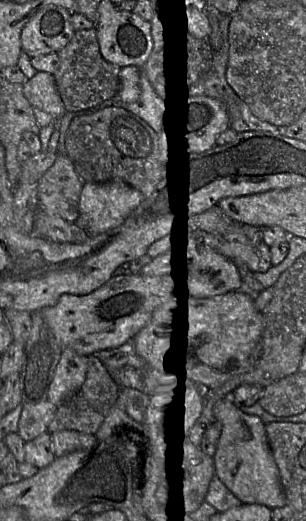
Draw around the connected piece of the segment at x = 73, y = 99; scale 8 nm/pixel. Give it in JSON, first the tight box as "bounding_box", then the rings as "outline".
{"bounding_box":[54,27,120,112],"outline":[[[96,27],[75,31],[70,42],[58,53],[60,67],[54,74],[57,90],[67,112],[90,109],[117,97],[120,89],[120,69],[106,61],[97,39]]]}

